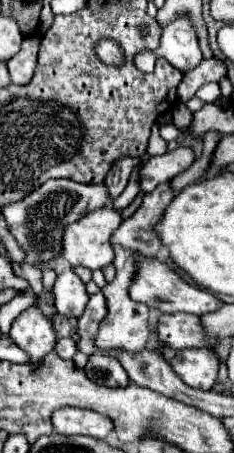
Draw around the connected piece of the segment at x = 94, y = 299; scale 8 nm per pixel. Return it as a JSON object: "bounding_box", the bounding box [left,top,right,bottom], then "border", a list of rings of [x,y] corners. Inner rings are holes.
{"bounding_box":[76,292,106,354],"border":[[[96,292],[90,296],[90,302],[88,302],[82,318],[78,318],[76,348],[80,352],[84,352],[84,354],[98,352],[98,348],[94,346],[94,334],[96,334],[98,324],[104,316],[106,316],[106,300],[104,300],[102,292]]]}

